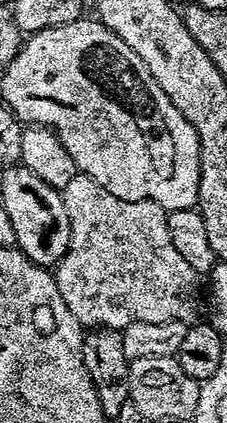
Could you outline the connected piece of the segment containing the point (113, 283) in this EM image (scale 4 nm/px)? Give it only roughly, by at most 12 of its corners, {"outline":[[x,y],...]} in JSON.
{"outline":[[78,174],[54,265],[75,323],[201,315],[158,202]]}

